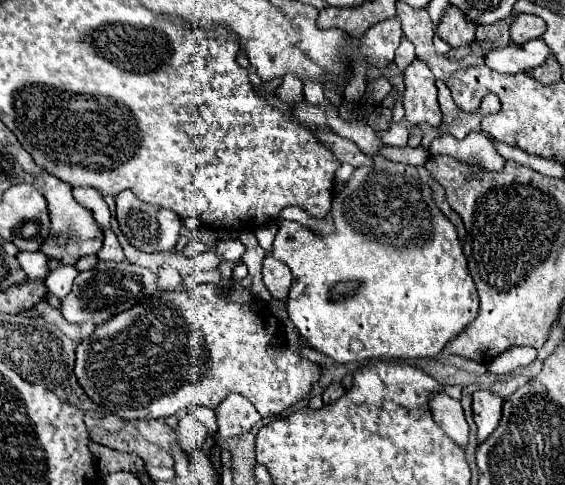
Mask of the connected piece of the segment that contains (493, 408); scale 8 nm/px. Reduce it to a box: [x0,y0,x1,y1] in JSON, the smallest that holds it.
[473,390,503,440]

